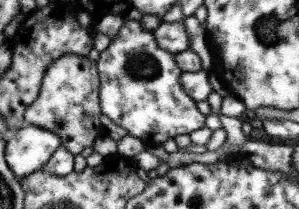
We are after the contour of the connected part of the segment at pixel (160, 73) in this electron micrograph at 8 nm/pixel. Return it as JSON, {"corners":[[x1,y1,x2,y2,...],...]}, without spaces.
{"corners":[[124,17,125,24,112,37,107,49,100,52,96,63,99,71,99,102,102,113,126,129,128,134,141,139,150,150,158,147,176,135,188,135,205,126,205,115,196,107,196,102,183,90,179,82,183,72,175,62,175,54,166,52,158,45,155,31,146,30,138,20]]}

